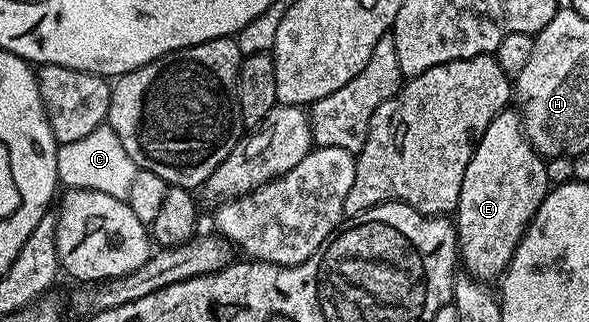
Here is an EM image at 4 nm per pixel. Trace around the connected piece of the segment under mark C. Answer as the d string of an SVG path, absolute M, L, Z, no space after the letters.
M110 126L93 130L91 134L85 134L85 138L77 138L77 142L61 144L57 150L55 174L58 183L67 190L73 188L95 190L121 200L129 194L129 186L133 186L136 171L133 158L125 154L121 138L117 138L117 134Z

